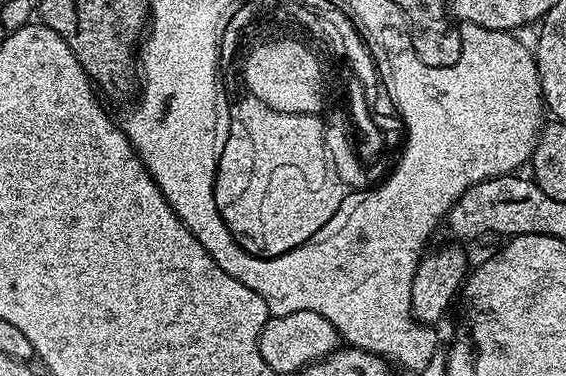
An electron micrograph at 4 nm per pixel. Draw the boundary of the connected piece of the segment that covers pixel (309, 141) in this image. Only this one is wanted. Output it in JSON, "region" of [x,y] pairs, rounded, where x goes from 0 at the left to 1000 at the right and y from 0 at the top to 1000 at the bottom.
{"region":[[[571,293],[564,298],[493,298],[482,303],[451,303],[451,330],[458,351],[458,383],[479,388],[475,410],[436,404],[436,394],[415,394],[415,378],[405,378],[401,404],[390,431],[390,457],[380,468],[383,543],[390,580],[405,585],[419,612],[426,644],[451,665],[465,670],[465,691],[500,686],[534,665],[537,654],[555,654],[571,617],[564,596],[585,590],[581,569],[595,548],[588,516],[564,516],[571,495],[571,420],[567,420],[567,356],[571,356]]]}

